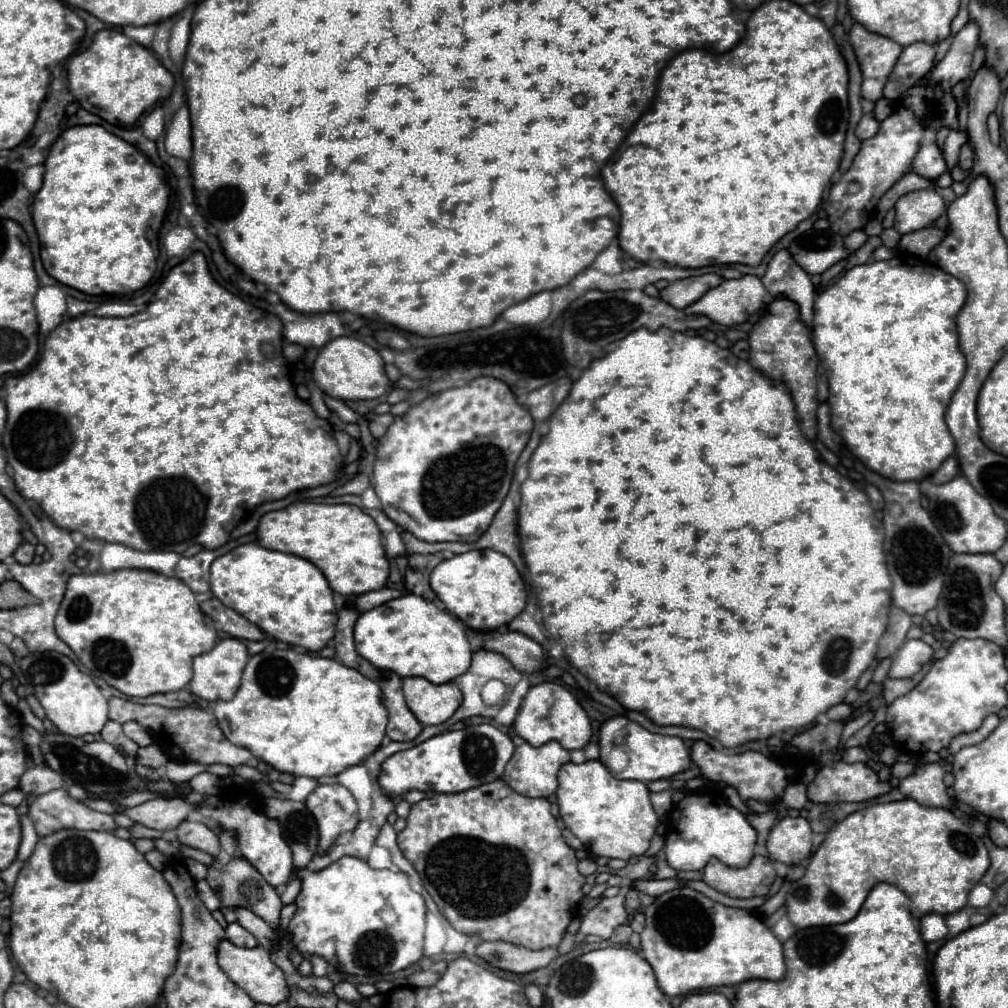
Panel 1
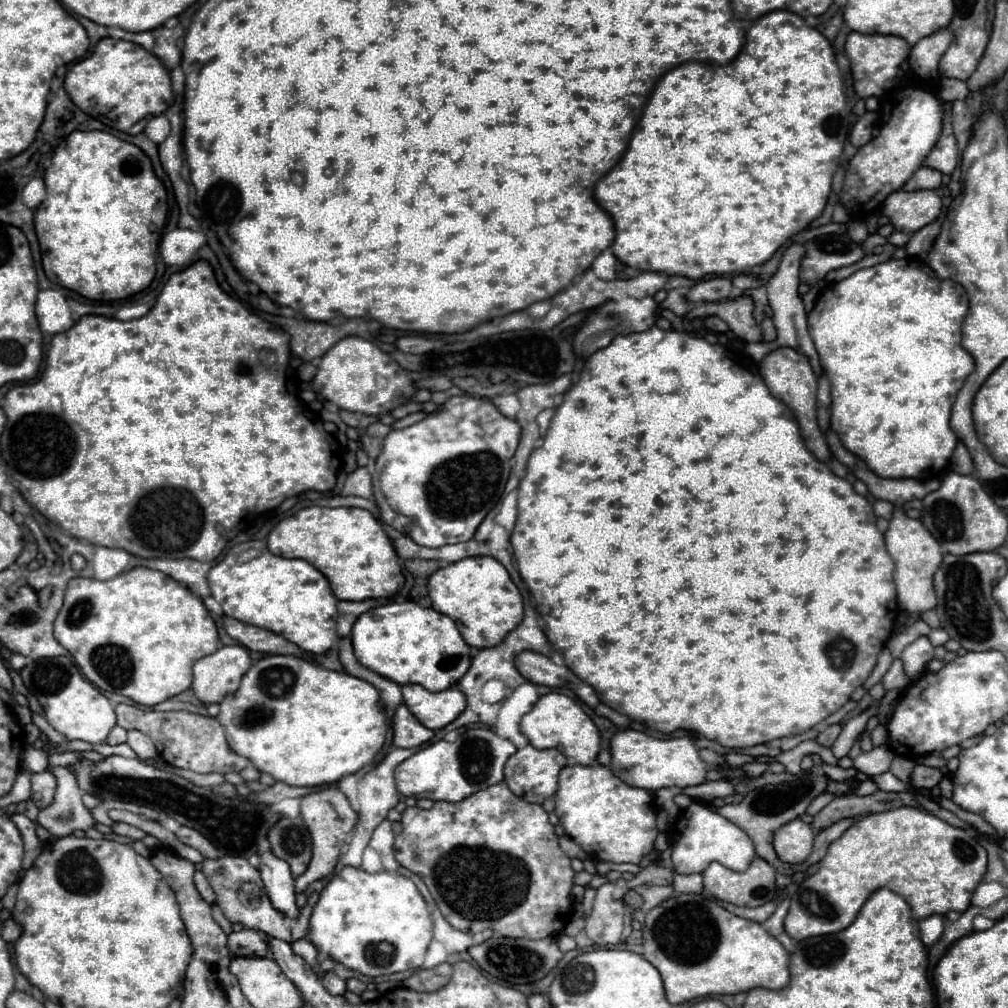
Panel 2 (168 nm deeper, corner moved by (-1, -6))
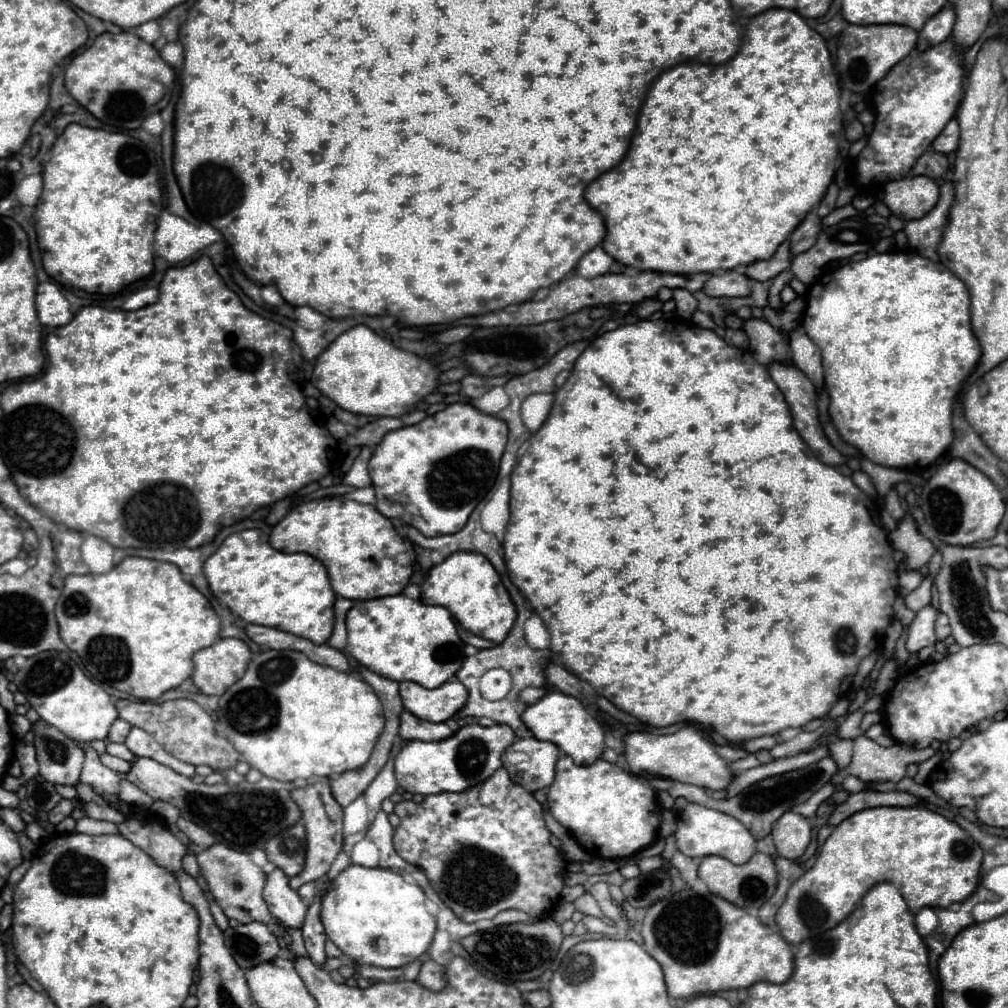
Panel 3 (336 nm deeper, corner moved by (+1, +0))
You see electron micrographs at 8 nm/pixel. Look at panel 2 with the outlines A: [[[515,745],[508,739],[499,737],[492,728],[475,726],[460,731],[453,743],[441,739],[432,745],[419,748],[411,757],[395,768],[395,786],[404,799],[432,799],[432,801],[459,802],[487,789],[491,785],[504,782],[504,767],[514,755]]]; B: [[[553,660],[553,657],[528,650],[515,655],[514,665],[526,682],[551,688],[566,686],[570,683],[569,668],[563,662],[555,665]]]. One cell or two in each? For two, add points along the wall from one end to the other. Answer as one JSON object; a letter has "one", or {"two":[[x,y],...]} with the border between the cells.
{"A":"one","B":"one"}

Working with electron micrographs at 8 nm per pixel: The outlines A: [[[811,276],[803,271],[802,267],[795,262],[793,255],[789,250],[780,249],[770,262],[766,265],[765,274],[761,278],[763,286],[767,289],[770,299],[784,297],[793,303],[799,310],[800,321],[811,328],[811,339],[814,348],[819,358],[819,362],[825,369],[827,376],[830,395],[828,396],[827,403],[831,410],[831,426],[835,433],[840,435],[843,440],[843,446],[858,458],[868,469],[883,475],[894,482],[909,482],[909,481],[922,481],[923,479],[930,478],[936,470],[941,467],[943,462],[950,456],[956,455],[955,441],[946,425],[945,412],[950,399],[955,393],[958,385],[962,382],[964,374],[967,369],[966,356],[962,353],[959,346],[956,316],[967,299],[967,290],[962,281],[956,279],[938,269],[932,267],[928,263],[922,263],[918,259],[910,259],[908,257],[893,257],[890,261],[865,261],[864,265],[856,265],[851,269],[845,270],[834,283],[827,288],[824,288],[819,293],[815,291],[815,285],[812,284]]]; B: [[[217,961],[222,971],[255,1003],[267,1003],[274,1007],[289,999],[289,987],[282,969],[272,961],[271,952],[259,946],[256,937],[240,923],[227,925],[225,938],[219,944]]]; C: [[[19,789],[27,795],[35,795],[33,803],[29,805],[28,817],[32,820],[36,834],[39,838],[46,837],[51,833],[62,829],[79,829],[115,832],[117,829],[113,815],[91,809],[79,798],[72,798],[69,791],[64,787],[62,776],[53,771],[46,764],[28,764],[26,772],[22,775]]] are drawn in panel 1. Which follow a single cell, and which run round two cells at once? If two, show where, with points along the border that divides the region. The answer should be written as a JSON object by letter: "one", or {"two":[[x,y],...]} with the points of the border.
{"A":{"two":[[816,293],[812,305],[811,328]]},"B":{"two":[[225,938],[237,946],[258,946]]},"C":{"two":[[63,787],[55,788],[36,797]]}}

